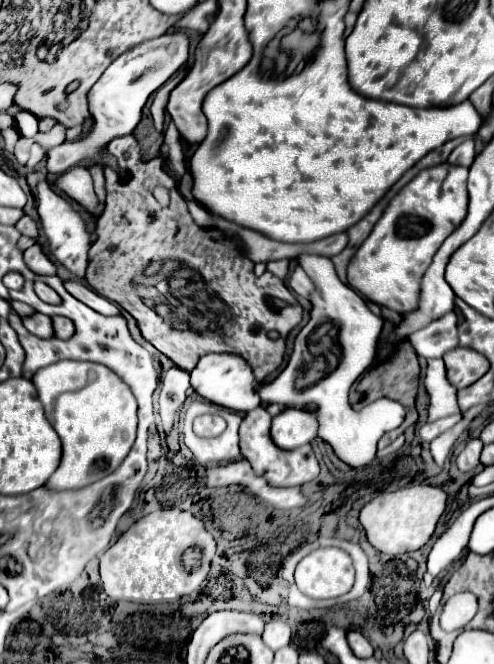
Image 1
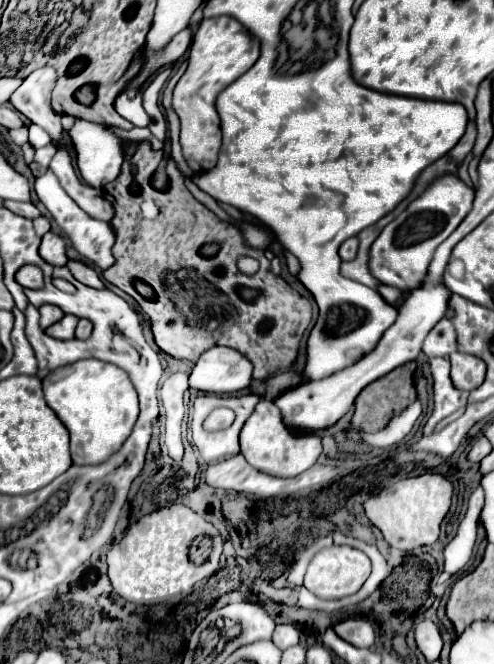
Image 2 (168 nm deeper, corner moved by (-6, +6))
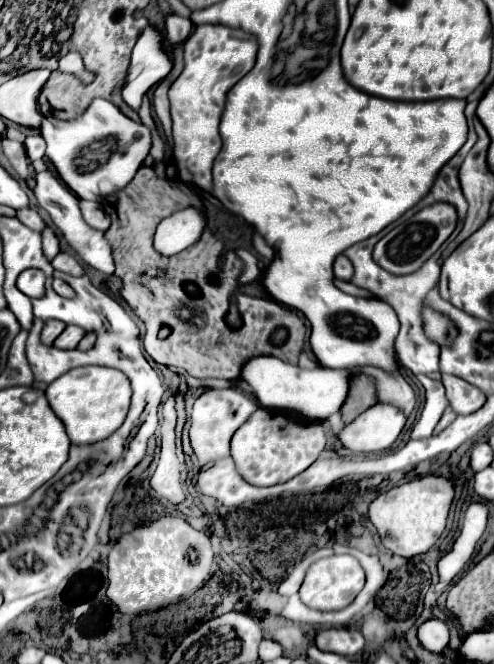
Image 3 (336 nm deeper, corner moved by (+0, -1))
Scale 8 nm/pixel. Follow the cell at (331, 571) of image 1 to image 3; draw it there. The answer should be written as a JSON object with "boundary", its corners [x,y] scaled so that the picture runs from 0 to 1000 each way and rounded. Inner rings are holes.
{"boundary":[[[674,836],[674,839],[646,842],[626,854],[617,875],[605,887],[605,899],[630,917],[682,920],[702,914],[723,899],[735,881],[739,881],[739,863],[735,854],[723,848],[723,842],[711,836]]]}

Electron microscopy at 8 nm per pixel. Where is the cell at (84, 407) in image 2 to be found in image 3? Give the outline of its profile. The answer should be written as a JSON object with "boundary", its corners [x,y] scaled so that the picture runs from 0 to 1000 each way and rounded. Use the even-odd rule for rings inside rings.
{"boundary":[[[156,553],[111,571],[95,583],[95,604],[115,628],[128,634],[144,667],[196,667],[217,661],[257,628],[265,604],[265,580],[253,562],[217,553]]]}

